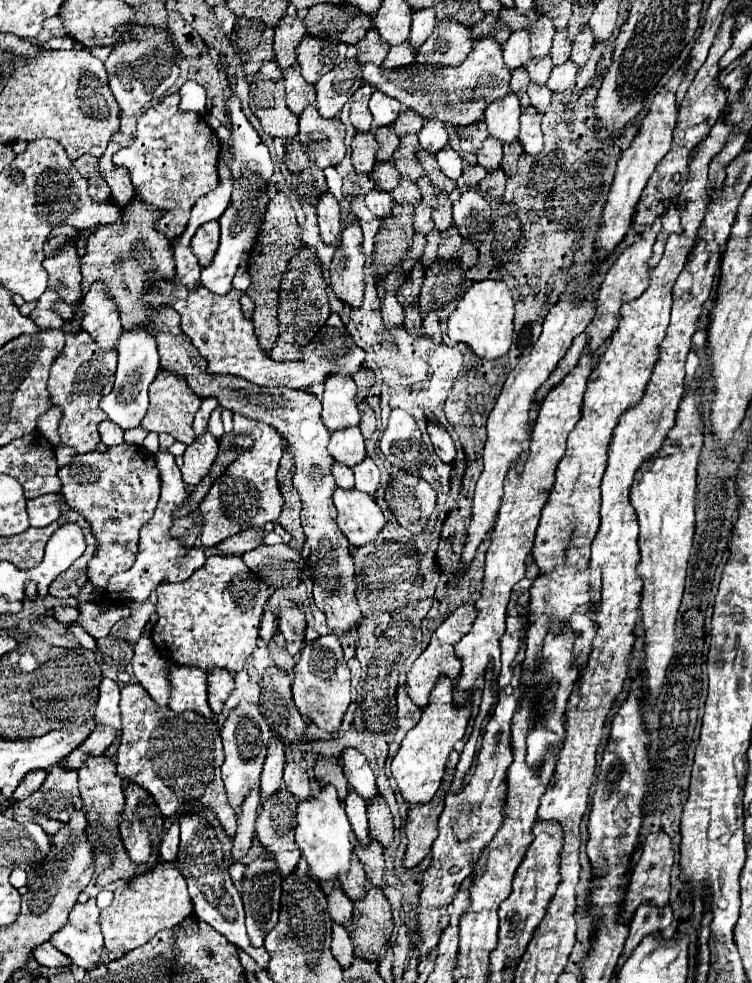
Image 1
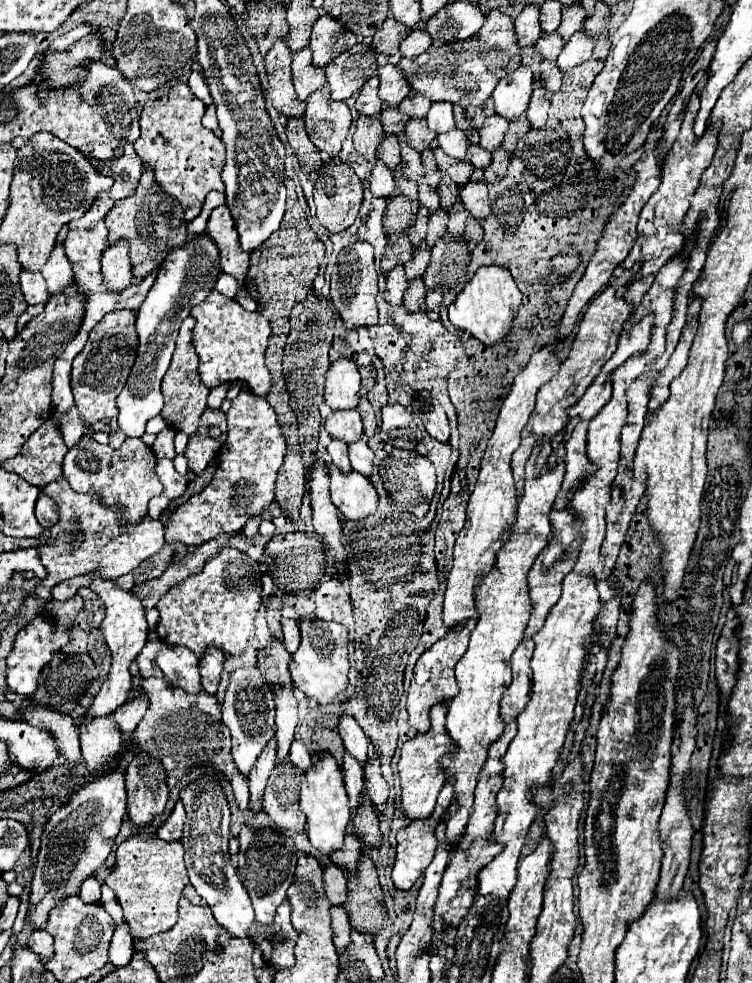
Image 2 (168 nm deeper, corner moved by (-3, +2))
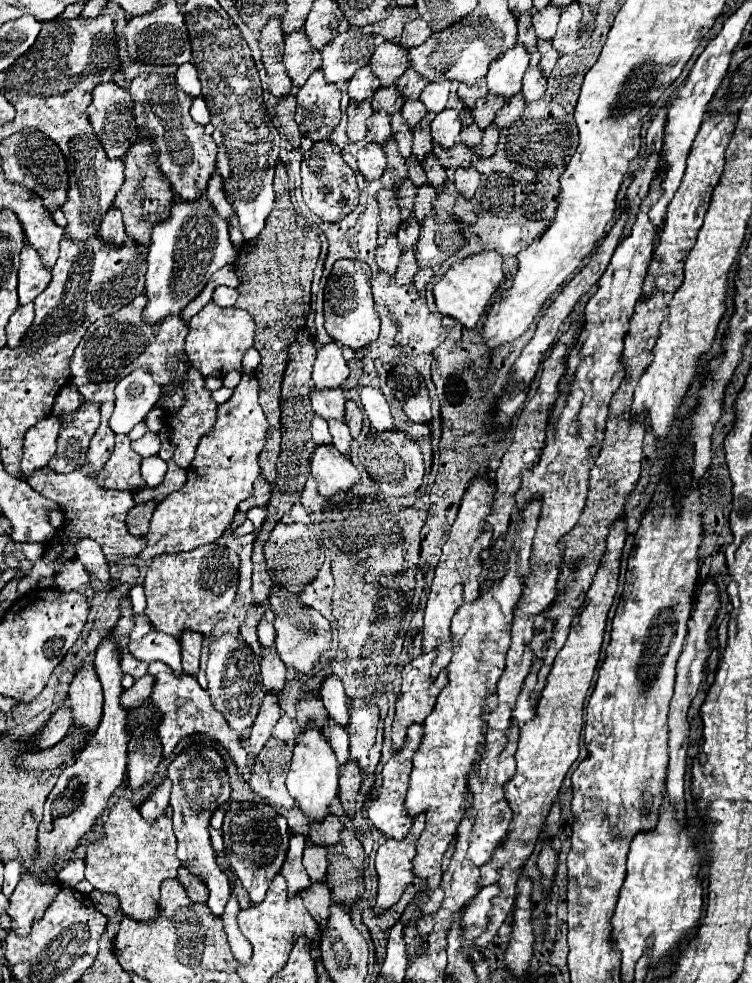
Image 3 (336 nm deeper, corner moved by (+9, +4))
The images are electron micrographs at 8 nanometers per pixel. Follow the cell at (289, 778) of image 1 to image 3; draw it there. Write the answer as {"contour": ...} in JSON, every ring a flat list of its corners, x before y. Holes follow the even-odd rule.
{"contour":[[283,716,283,718,275,724,273,736,275,736,275,738,279,738,279,740,283,740,285,744,291,744,291,740,295,738,295,728,293,728,293,722,291,722,287,716]]}

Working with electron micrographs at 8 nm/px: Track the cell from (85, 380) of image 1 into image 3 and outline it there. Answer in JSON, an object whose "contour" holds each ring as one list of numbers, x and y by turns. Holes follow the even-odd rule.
{"contour":[[139,294,133,298,127,306,117,310,115,314,101,318,99,322,93,322,87,334,81,338,79,346,75,348,71,356,71,378,69,382,77,388,77,392,83,396,89,404,105,404,113,402,113,388,121,378,131,374,131,370,139,366,147,366,155,378,155,382,167,390,175,382,175,374,165,368,165,358,171,354,179,354,185,362,189,362,183,342,187,336,187,324,181,322,179,316,167,318,161,326,151,328,141,320,143,306,147,304,147,298]]}

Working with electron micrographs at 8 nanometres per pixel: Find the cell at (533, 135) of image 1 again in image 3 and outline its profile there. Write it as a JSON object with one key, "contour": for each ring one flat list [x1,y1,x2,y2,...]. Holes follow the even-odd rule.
{"contour":[[539,68,527,70,525,76,523,76,523,98,525,98,525,102,535,102,535,100,539,100,539,98,543,96,545,88,547,88,545,84,547,84,547,80,545,80,545,76,541,74]]}

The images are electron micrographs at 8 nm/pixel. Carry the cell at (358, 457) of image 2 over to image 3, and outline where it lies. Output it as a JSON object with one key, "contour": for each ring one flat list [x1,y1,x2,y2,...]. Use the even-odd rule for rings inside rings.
{"contour":[[329,422,329,432,333,436,333,446,343,454,349,456,351,452,351,432,345,422]]}

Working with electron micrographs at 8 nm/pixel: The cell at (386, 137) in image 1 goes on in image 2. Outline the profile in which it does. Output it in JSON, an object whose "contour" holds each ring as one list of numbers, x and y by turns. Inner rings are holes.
{"contour":[[385,108,381,112,381,124,387,134,401,134,405,130,407,120,409,118,405,114,401,114,399,108]]}

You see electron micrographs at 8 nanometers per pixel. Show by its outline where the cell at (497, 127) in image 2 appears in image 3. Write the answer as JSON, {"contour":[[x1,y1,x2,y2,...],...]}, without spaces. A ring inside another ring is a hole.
{"contour":[[487,94,485,98,479,98,475,102,471,114,473,114,473,120,479,126,479,130,485,130,493,122,493,118,501,106,503,106,503,100,495,98,493,94]]}

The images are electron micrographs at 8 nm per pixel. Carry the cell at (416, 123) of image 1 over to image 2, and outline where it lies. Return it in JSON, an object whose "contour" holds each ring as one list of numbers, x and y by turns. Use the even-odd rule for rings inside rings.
{"contour":[[409,92,409,96,399,104,401,112,409,118,425,118,427,110,429,110,431,102,427,100,427,96,419,96,419,92]]}

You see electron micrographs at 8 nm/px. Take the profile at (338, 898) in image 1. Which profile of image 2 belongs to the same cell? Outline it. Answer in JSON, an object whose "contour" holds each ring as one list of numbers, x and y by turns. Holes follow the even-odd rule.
{"contour":[[329,858,323,860,323,886,331,904,343,904,347,900,347,878,345,872]]}

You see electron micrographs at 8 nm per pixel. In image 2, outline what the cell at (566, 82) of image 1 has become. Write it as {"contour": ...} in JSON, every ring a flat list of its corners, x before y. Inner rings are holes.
{"contour":[[579,30,575,36,571,36,571,40,563,46,559,58,557,58,557,64,563,72,571,70,573,66,577,66,579,62,587,60,591,56,595,48,595,42,591,36,587,36,583,30]]}

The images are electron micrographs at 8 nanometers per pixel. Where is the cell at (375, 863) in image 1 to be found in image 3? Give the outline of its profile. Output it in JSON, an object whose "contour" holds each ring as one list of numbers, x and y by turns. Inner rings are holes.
{"contour":[[349,760,347,766,339,772,339,800,349,818,355,816,355,800,361,788,363,776,359,774,359,766,355,766,355,760]]}

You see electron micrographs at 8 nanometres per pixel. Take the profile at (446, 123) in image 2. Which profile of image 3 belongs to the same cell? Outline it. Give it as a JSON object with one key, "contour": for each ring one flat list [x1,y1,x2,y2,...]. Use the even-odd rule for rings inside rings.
{"contour":[[445,82,445,84,427,84,427,88,421,92,419,100,425,104,425,108,427,108,427,112,431,116,435,116,435,114,445,110,449,88,451,88,449,82]]}

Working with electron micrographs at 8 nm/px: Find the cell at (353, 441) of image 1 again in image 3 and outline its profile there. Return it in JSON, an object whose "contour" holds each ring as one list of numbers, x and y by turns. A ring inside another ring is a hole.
{"contour":[[315,390,311,392,313,412,323,420,345,420,343,390]]}

